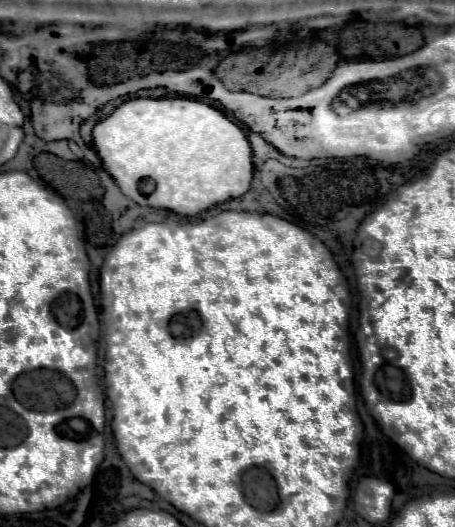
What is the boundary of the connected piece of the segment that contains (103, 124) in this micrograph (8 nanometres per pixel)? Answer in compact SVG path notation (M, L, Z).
M186 96L139 97L121 103L93 127L93 147L125 197L137 205L169 209L179 215L199 215L215 203L241 197L253 179L251 147L245 133L215 107Z

